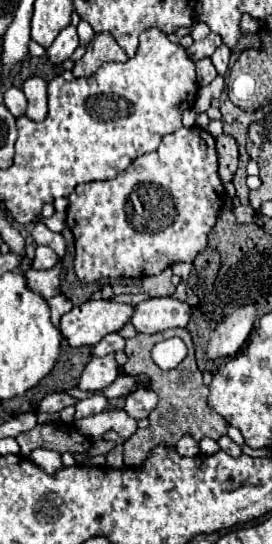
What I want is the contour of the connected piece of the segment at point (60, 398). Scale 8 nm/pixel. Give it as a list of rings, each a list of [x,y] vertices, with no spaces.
[[[52,393],[52,395],[46,395],[40,401],[40,411],[44,411],[44,413],[58,413],[64,407],[76,405],[76,403],[78,403],[78,399],[72,397],[70,393]]]

